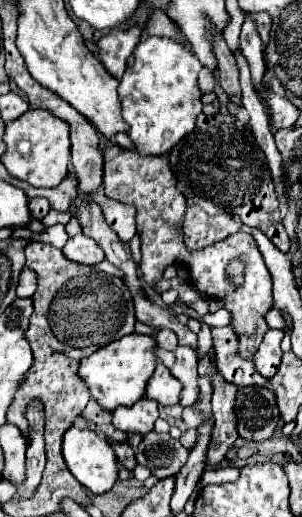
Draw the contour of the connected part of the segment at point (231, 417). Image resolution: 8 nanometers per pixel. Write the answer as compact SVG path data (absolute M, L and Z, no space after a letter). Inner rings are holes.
M214 376L214 394L212 394L212 414L214 414L214 428L210 448L206 450L206 468L212 468L224 460L226 450L230 444L236 442L236 386L228 384L222 376Z

